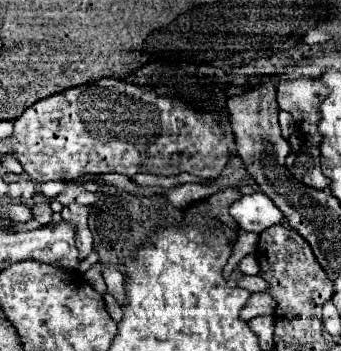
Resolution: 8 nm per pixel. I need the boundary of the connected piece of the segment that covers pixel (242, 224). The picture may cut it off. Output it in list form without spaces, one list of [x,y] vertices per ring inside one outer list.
[[[261,192],[237,200],[229,208],[229,214],[233,214],[241,230],[255,232],[255,234],[261,234],[265,228],[279,224],[283,218],[281,210],[273,204],[273,200]]]

